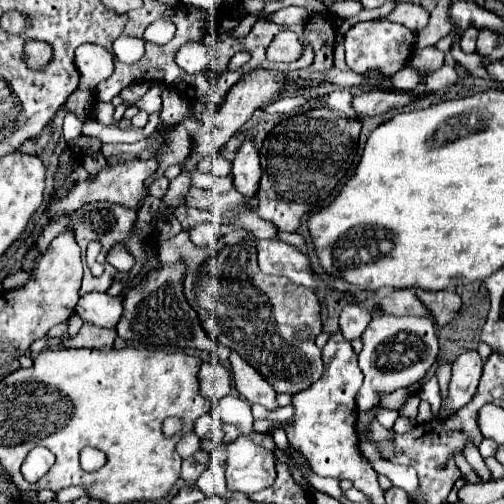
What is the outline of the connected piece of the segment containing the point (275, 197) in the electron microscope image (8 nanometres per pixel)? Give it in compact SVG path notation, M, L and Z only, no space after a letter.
M309 109L301 111L295 117L281 121L265 139L261 147L261 167L263 177L257 193L257 209L251 209L261 219L273 221L281 231L297 231L301 219L315 209L327 207L337 195L339 189L349 181L349 177L357 169L357 141L359 141L361 121L359 119L345 119L331 109Z

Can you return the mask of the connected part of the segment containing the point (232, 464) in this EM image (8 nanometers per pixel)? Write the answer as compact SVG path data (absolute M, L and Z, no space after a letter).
M241 435L227 443L225 451L225 477L231 491L251 495L275 483L275 453L255 445L249 435Z

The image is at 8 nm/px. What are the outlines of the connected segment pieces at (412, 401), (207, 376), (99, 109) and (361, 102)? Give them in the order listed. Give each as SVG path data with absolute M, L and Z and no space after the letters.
M415 393L415 395L411 395L409 399L407 399L407 403L399 409L399 415L403 415L403 417L407 417L407 419L415 419L417 417L417 413L419 413L419 395Z
M207 361L201 365L199 371L199 385L201 385L201 393L205 397L209 397L211 401L219 401L221 397L231 393L231 371L229 367L225 367L219 361Z
M95 103L93 115L96 121L104 125L115 125L114 113L115 107L111 103Z
M369 91L369 93L361 93L355 95L351 101L353 111L363 117L371 117L371 115L379 115L379 113L387 113L393 107L403 107L411 101L413 97L407 93L397 93L397 91Z

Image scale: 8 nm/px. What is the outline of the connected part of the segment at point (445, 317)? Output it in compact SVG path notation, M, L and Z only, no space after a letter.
M415 289L415 293L423 301L423 305L431 311L431 315L439 327L447 325L461 307L461 297L447 289L439 291L439 293L427 293L423 289Z

